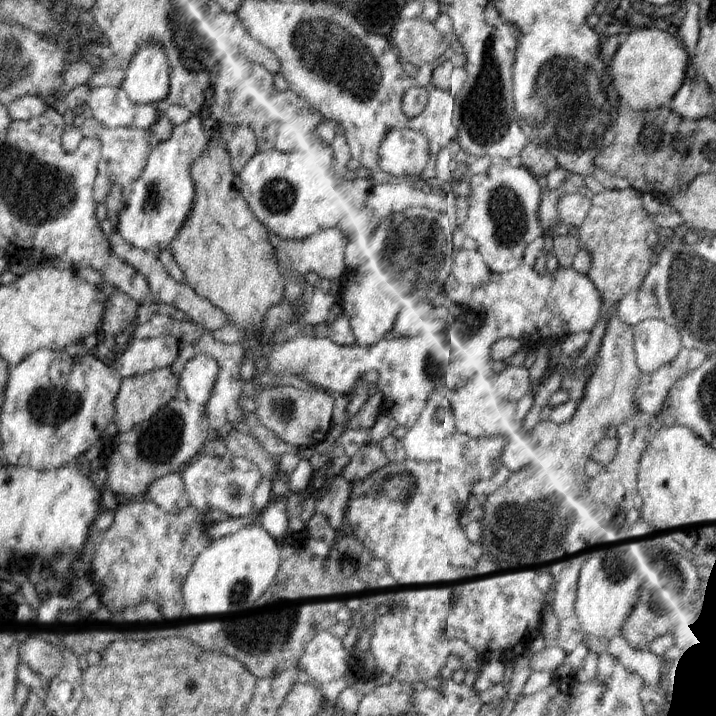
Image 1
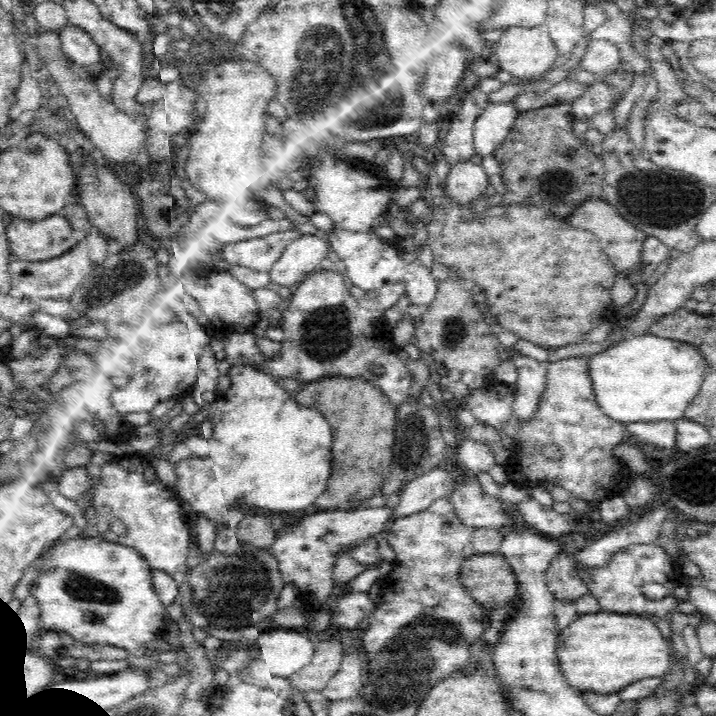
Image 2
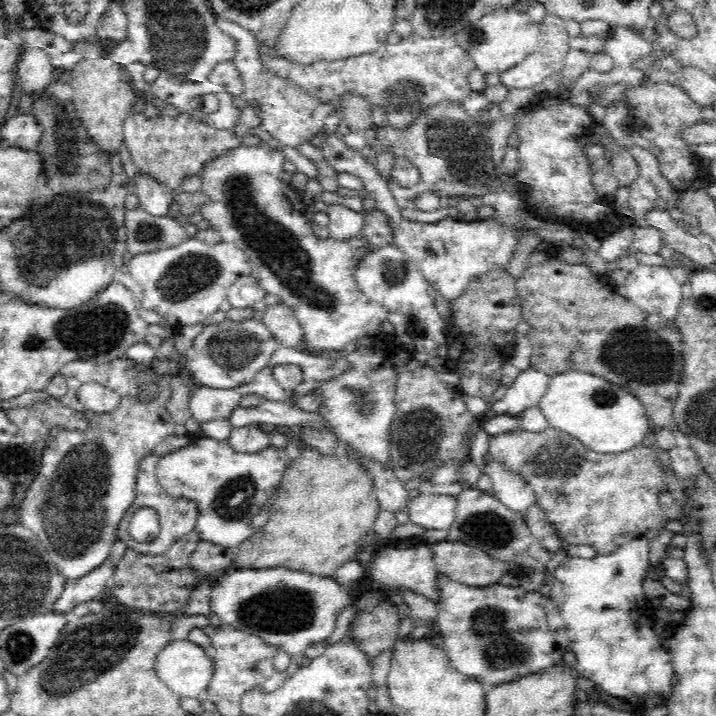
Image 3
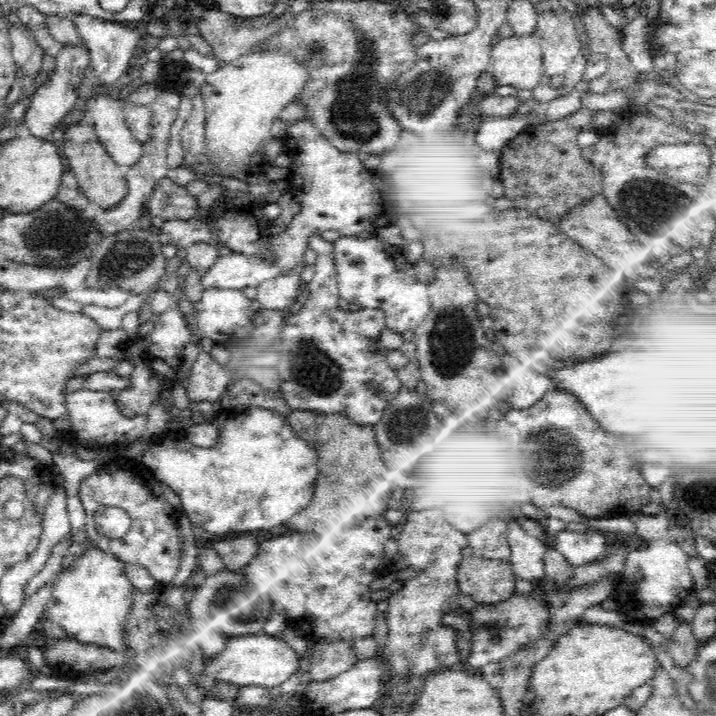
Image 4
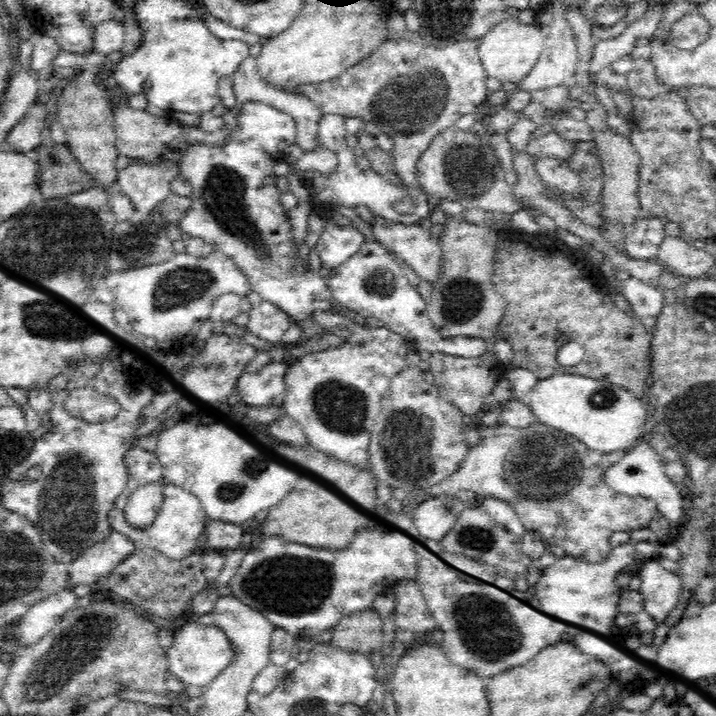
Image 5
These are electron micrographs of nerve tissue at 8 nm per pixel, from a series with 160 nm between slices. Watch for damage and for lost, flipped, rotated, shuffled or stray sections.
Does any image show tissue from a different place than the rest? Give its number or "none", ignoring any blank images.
none

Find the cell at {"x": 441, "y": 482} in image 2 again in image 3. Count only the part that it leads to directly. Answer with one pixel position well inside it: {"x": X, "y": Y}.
{"x": 597, "y": 499}

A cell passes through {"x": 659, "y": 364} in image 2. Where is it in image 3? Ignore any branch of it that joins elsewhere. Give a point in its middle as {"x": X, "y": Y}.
{"x": 609, "y": 419}

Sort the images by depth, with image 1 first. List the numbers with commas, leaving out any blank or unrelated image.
1, 3, 5, 4, 2

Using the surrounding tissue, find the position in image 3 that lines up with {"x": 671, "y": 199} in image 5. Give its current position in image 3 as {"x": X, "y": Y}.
{"x": 665, "y": 193}

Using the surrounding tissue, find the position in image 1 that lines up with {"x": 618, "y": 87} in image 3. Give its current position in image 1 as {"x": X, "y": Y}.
{"x": 513, "y": 689}

